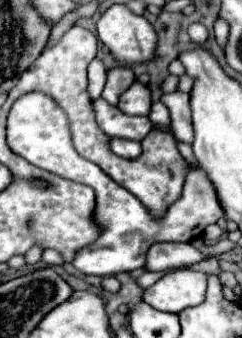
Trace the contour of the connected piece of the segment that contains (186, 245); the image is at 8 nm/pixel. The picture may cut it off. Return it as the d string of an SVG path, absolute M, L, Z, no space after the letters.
M156 242L146 254L148 272L166 272L172 268L184 268L204 260L206 254L194 248L190 242Z

